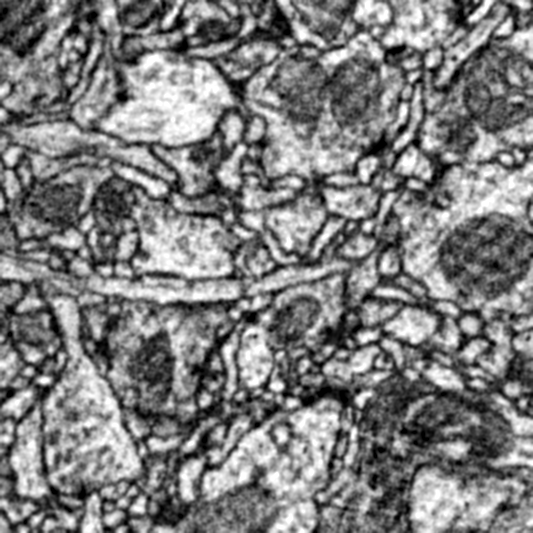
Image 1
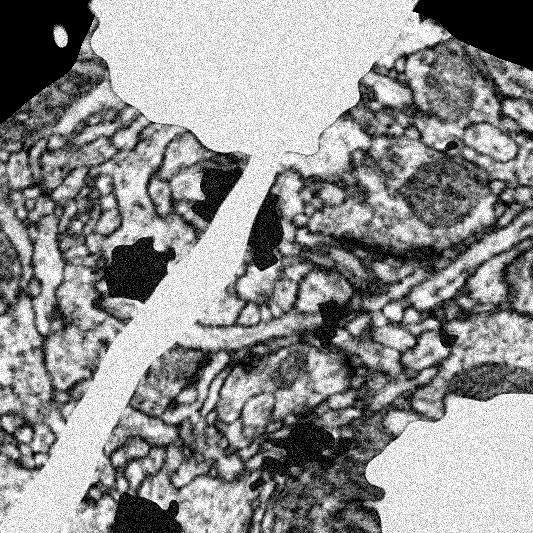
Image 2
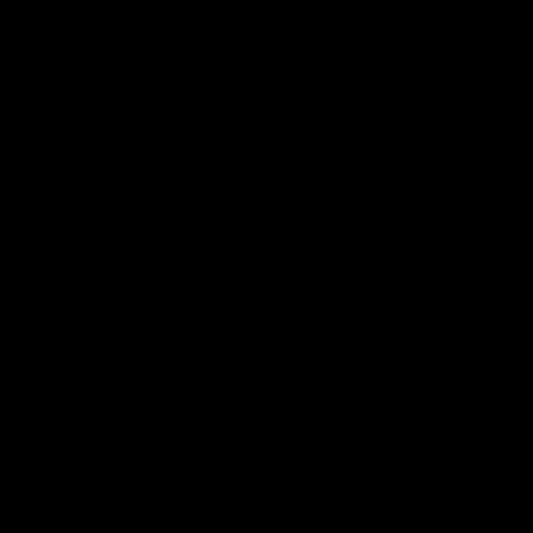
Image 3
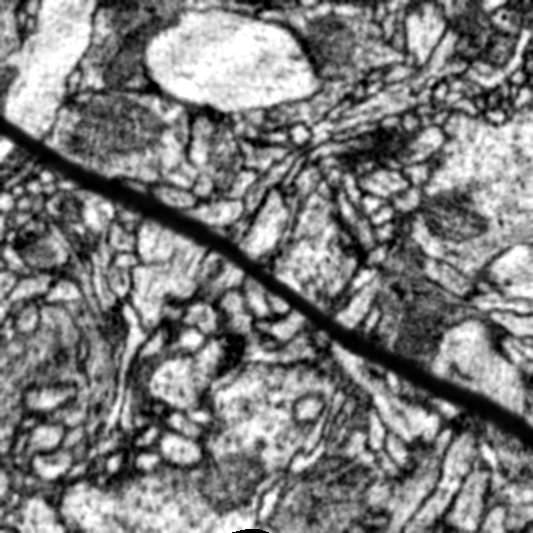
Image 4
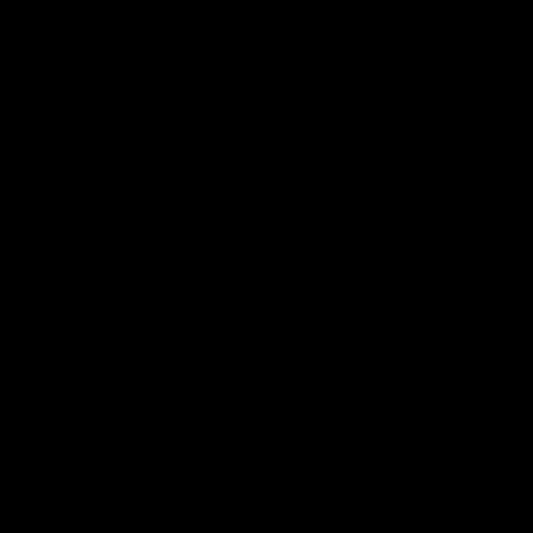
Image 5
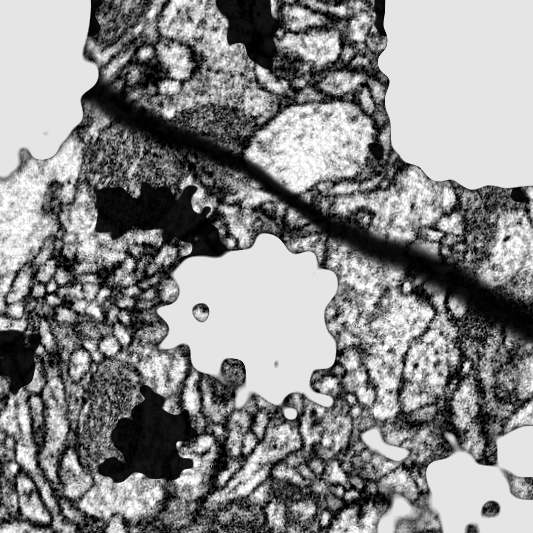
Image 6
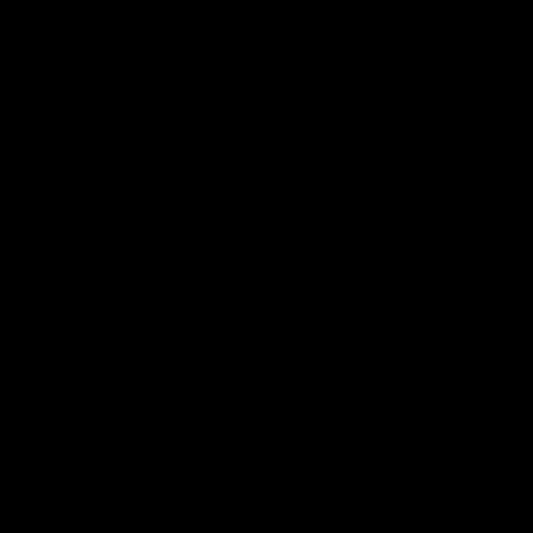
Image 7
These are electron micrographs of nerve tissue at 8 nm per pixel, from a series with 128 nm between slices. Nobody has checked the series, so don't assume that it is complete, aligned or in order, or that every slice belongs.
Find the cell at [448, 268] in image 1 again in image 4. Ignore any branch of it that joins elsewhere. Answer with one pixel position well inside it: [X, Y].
[489, 197]

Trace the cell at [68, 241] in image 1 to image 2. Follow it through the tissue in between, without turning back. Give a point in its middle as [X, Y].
[20, 176]

